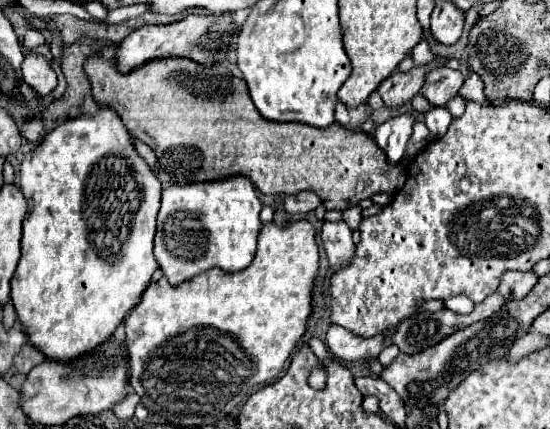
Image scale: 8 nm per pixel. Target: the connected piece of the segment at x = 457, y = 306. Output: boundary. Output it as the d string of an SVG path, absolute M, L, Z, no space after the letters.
M453 295L453 297L449 297L443 303L445 303L447 309L451 309L455 313L471 313L473 307L475 307L475 303L467 295Z

